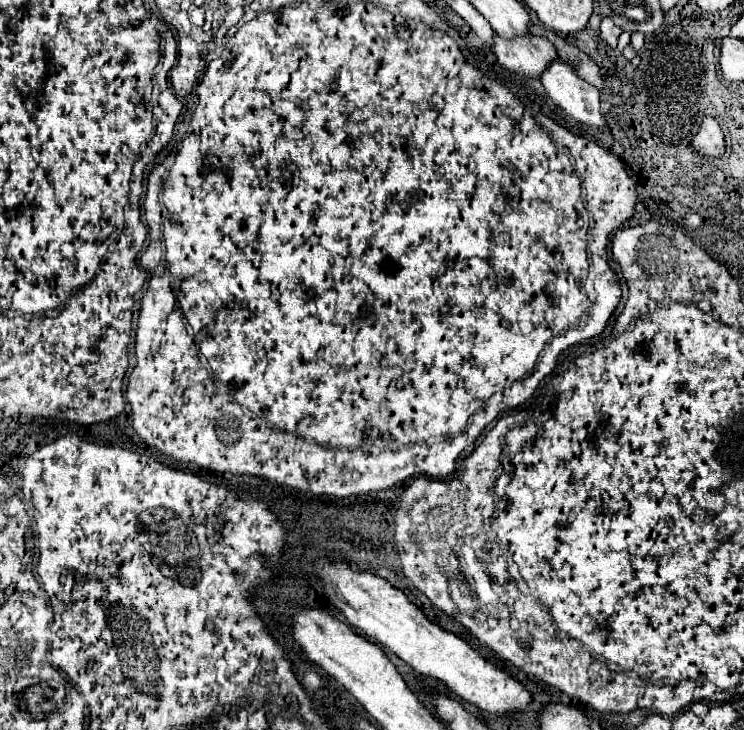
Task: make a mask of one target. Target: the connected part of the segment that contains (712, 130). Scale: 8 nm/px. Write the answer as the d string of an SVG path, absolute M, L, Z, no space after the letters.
M704 118L702 128L698 130L698 134L692 140L692 146L700 154L710 156L710 158L718 158L724 154L724 134L714 118Z

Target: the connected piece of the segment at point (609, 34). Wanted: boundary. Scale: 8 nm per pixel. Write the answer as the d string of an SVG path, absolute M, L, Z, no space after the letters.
M602 18L602 24L600 24L600 38L608 44L608 46L612 46L612 48L616 48L616 42L618 42L618 36L622 34L622 30L610 20L610 18Z

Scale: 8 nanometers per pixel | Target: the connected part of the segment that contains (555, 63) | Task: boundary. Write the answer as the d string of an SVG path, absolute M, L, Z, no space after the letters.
M554 58L540 76L540 82L554 104L566 110L574 120L594 128L606 126L600 114L600 92L576 74L576 64L564 58Z

